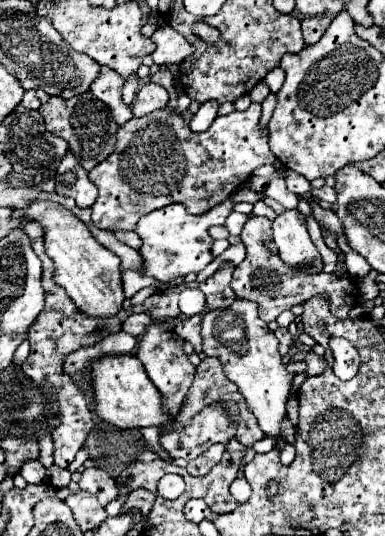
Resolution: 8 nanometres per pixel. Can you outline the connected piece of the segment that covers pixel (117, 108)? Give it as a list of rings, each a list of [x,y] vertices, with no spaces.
[[[101,66],[101,74],[99,74],[99,78],[93,82],[91,90],[93,90],[93,94],[95,94],[101,102],[105,102],[105,104],[109,106],[109,110],[111,110],[111,114],[113,114],[113,120],[115,120],[119,126],[125,124],[125,122],[129,122],[129,120],[133,118],[131,108],[125,106],[123,100],[121,100],[123,78],[121,78],[117,72],[113,72],[111,68]]]

